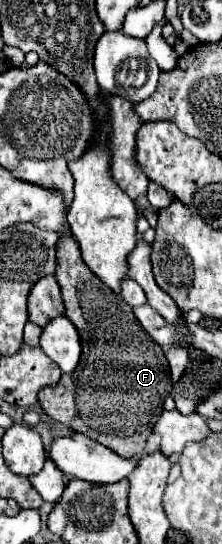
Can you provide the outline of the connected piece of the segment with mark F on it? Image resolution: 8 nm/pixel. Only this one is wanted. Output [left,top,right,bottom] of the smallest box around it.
[39,234,173,456]

